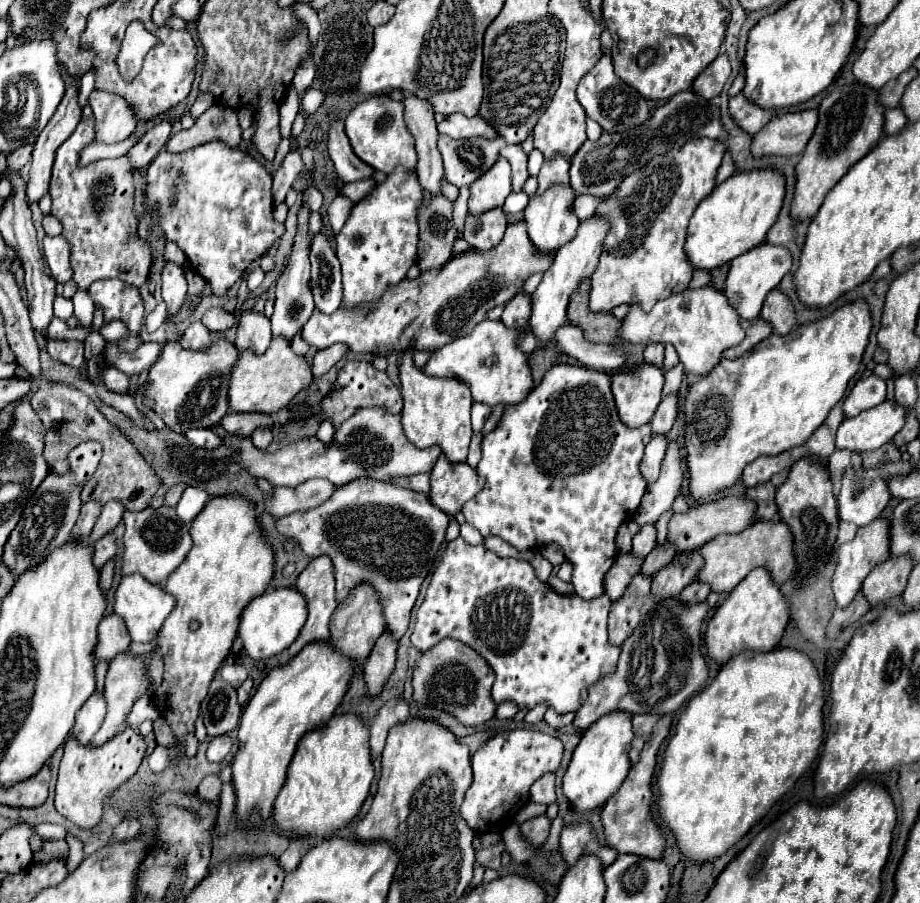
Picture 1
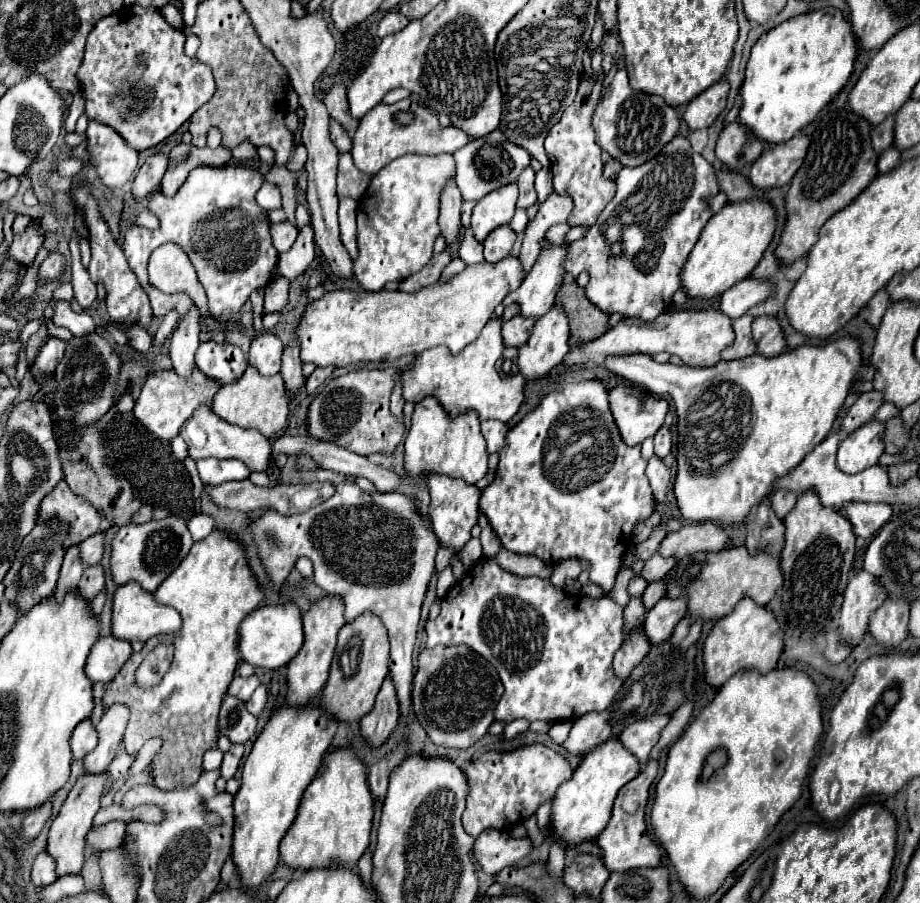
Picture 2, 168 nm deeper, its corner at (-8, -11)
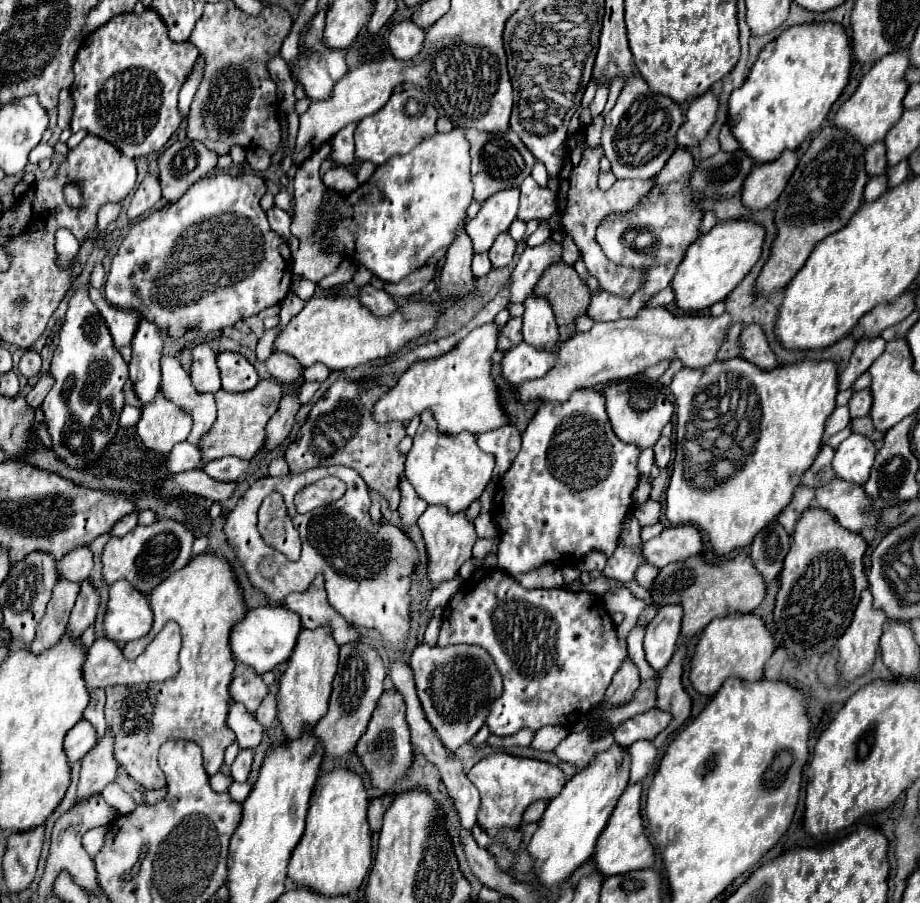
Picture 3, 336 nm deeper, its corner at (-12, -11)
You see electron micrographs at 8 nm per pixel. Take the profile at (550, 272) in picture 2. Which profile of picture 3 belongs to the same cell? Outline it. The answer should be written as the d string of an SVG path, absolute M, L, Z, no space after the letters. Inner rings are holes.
M531 293L523 301L523 337L527 343L535 347L551 347L551 343L559 341L557 323L551 311L551 305L541 295Z

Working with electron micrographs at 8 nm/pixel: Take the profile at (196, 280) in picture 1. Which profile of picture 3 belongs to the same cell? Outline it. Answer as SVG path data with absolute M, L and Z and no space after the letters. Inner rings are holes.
M159 389L159 395L155 395L155 399L151 403L143 405L141 419L137 423L137 433L143 441L143 445L153 451L159 451L163 455L169 455L175 443L185 441L189 429L191 429L191 417L187 415L187 411L183 411L181 407L175 407L175 403L171 403L169 399L163 399L161 389Z

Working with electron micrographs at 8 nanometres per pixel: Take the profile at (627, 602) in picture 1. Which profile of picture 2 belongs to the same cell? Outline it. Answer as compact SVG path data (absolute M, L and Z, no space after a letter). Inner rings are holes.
M633 631L621 645L621 649L615 653L613 659L613 671L619 679L627 679L633 671L633 667L637 667L643 657L649 653L651 645L647 643L647 637L643 635L643 631Z

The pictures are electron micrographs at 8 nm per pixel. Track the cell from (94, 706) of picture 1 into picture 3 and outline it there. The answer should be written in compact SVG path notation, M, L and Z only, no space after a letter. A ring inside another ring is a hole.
M79 721L67 735L65 735L65 753L71 763L83 759L93 747L97 745L97 731L89 721Z

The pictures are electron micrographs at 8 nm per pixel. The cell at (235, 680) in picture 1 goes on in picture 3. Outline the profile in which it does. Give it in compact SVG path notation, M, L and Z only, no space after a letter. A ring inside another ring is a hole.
M247 669L243 675L239 675L239 677L235 677L231 681L229 691L231 691L233 701L243 703L247 707L247 711L255 713L255 709L261 703L261 699L267 695L269 687L263 683L263 679L261 679L259 673Z

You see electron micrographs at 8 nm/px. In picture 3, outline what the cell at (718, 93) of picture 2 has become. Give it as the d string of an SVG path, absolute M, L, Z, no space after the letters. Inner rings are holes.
M707 91L699 99L695 99L689 109L687 109L687 121L677 133L677 143L681 147L695 147L699 145L713 123L717 121L717 109L719 109L719 99L713 95L713 91Z

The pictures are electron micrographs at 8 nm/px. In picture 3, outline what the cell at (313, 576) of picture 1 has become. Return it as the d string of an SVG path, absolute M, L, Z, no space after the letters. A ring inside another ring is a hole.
M329 625L299 633L297 645L293 649L285 673L281 675L279 691L277 691L277 711L279 711L277 717L281 721L287 739L297 739L301 735L303 725L315 727L315 723L327 713L331 681L337 671L337 655L339 655L339 645L335 643Z

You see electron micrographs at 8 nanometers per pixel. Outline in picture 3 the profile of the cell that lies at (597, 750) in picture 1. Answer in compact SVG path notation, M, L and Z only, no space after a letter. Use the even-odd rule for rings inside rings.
M615 743L611 749L599 753L595 763L575 773L573 779L565 783L563 791L549 801L541 827L527 845L527 851L535 859L535 873L543 885L557 885L593 855L601 831L605 829L621 793L629 785L629 767L629 749Z

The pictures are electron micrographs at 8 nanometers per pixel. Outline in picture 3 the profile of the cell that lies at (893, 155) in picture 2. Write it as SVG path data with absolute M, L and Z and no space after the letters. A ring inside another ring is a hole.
M883 173L883 175L875 175L875 179L869 179L869 183L867 183L867 187L865 187L865 193L863 193L863 197L865 197L865 201L873 201L873 199L877 199L879 195L883 195L885 191L887 191L887 173Z

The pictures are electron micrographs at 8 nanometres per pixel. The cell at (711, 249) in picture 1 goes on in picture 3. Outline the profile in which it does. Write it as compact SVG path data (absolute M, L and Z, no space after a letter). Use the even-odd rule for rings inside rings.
M731 219L731 223L717 223L711 231L703 233L685 251L685 259L671 281L677 305L685 311L701 311L725 299L759 261L763 243L765 231L759 227L759 223L751 223L751 219Z

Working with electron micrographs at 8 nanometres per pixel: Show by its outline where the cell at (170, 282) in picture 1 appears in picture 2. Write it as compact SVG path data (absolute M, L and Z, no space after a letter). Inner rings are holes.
M193 307L181 317L177 331L171 337L171 359L173 369L179 375L189 377L195 371L195 353L199 347L199 311Z

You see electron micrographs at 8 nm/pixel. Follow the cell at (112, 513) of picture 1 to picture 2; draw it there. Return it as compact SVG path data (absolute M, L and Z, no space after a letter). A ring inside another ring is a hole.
M95 533L89 539L85 539L83 543L79 543L79 553L81 553L83 565L87 565L87 567L97 565L103 555L103 533Z

